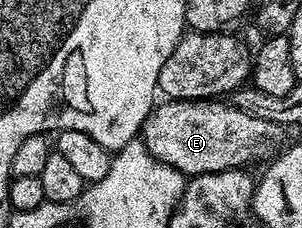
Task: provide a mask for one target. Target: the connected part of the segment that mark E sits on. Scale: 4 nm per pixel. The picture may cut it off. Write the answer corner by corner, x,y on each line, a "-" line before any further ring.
168,99
161,103
154,107
144,124
141,125
140,139
144,140
150,156
179,170
187,178
244,167
245,163
262,152
269,132
271,132
271,126
263,122
262,119
251,118
245,111
239,111
232,104
221,100

